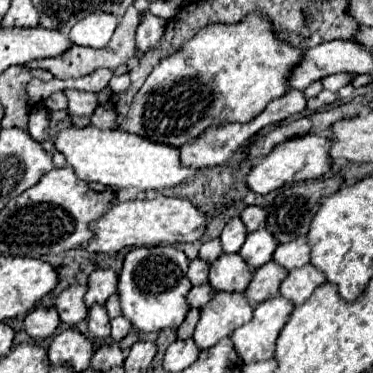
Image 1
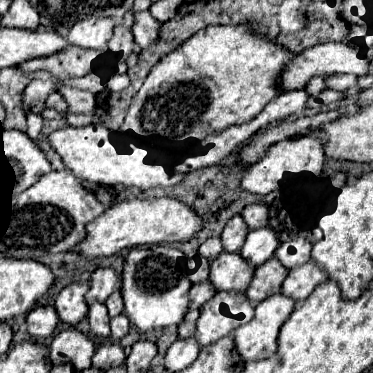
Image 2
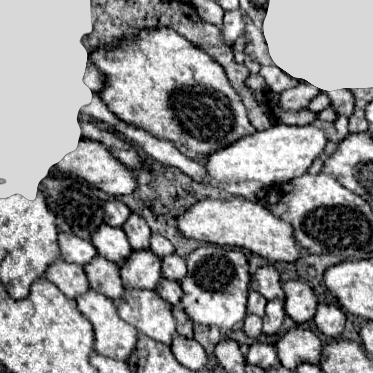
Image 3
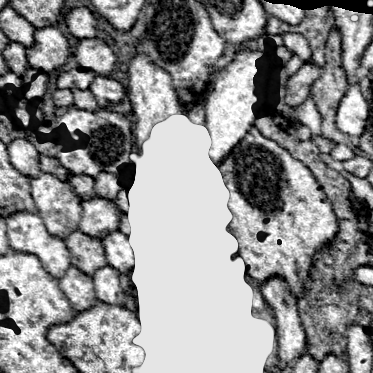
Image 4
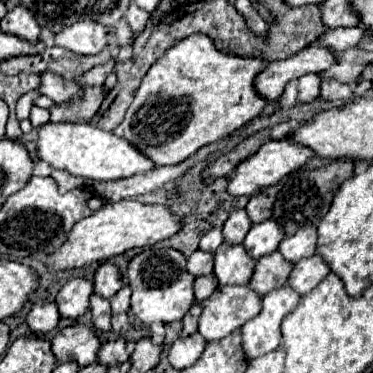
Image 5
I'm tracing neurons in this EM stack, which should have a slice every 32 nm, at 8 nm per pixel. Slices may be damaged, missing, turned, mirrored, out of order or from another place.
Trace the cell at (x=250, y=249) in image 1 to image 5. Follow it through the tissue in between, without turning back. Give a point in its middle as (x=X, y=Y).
(x=265, y=238)

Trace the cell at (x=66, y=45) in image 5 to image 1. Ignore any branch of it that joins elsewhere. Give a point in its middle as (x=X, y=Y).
(x=94, y=31)

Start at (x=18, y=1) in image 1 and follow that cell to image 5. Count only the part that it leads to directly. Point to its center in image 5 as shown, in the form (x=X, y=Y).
(x=19, y=22)

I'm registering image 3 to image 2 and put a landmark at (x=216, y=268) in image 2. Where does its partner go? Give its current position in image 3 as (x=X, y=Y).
(x=156, y=268)

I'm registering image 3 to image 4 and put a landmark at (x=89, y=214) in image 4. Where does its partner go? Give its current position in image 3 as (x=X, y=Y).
(x=142, y=278)

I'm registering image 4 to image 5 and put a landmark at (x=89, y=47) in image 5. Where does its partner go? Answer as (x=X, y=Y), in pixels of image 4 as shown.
(x=341, y=114)

